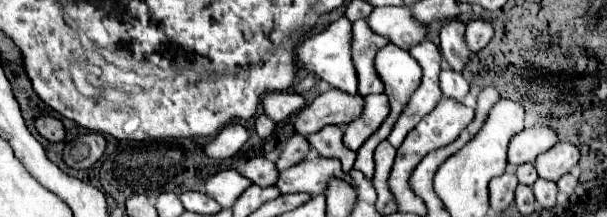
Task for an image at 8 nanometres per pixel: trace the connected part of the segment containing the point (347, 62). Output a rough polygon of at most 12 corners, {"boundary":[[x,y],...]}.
{"boundary":[[340,17],[298,47],[314,75],[356,93],[352,23]]}

